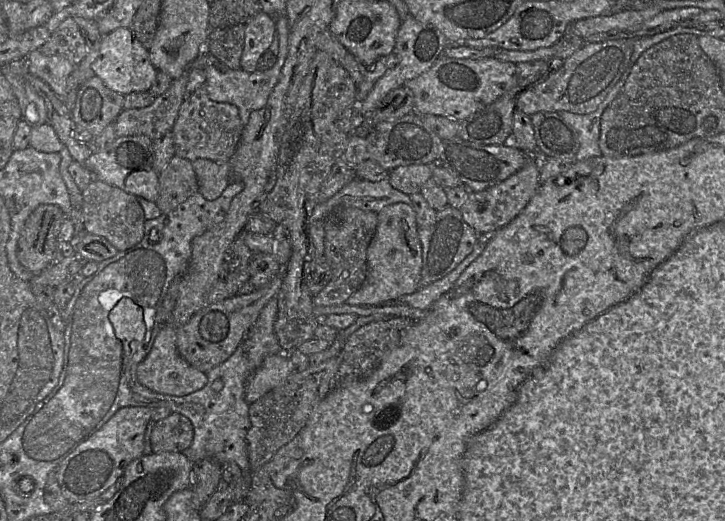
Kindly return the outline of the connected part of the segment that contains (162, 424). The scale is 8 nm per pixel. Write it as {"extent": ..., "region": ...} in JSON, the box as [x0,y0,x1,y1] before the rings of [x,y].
{"extent":[151,412,194,452],"region":[[[172,412],[157,421],[151,434],[151,449],[159,452],[183,452],[194,440],[194,427],[184,415]]]}

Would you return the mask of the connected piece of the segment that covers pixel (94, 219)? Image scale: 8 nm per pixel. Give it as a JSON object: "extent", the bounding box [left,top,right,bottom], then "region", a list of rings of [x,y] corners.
{"extent":[83,179,144,251],"region":[[[94,179],[83,195],[83,231],[104,237],[118,251],[125,251],[141,242],[144,237],[144,210],[136,196]]]}

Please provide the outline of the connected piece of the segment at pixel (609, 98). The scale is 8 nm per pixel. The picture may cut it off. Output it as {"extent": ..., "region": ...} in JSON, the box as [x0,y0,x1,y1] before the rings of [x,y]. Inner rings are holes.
{"extent":[558,71,629,161],"region":[[[626,71],[617,84],[610,90],[604,101],[596,111],[590,114],[576,114],[570,111],[558,112],[561,117],[572,125],[578,132],[580,147],[577,153],[577,160],[582,161],[592,157],[601,156],[599,148],[599,137],[601,117],[622,90],[629,71]]]}

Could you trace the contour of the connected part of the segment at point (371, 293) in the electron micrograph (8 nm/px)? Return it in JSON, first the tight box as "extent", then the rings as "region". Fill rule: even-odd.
{"extent":[346,202,422,304],"region":[[[398,202],[386,206],[378,213],[377,228],[367,251],[367,265],[365,281],[346,303],[376,304],[398,299],[420,288],[422,247],[416,215],[411,205]]]}

